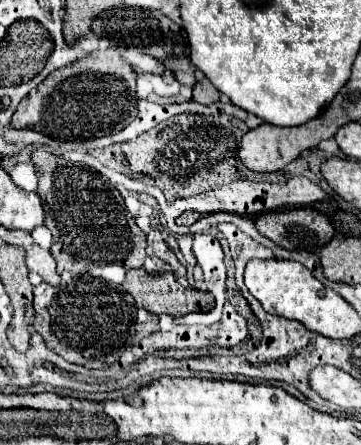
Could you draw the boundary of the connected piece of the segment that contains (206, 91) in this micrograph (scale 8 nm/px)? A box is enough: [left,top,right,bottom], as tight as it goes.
[193,76,221,106]

